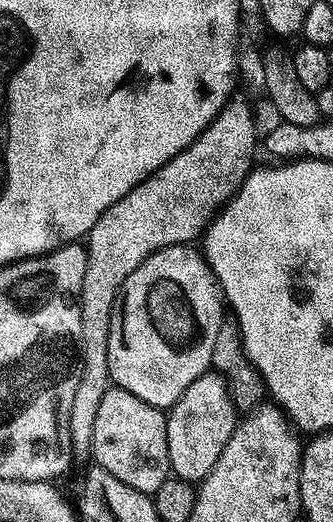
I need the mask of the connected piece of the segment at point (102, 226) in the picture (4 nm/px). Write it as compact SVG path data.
M233 95L218 111L218 115L204 130L197 135L194 143L190 143L174 159L170 159L158 171L151 173L142 183L138 183L111 205L108 210L94 223L88 232L86 248L88 263L82 291L80 292L80 310L82 311L82 348L84 351L84 374L82 383L78 385L78 395L74 395L74 404L70 407L70 439L72 451L77 458L87 458L92 452L94 439L94 419L98 416L98 403L102 395L110 387L108 375L108 336L112 322L112 310L116 308L120 291L126 279L150 255L171 245L186 245L196 240L207 229L209 221L228 204L231 197L239 191L240 185L254 168L252 160L258 153L258 133L256 137L256 117L252 114L252 105L244 97Z

